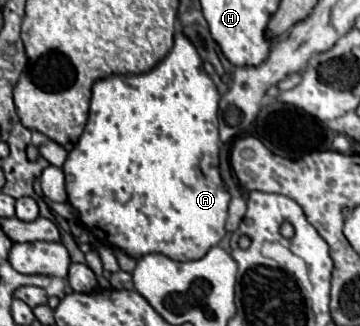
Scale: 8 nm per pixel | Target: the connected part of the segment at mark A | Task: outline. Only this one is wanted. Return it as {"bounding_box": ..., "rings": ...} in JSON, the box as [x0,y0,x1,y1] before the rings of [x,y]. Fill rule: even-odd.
{"bounding_box":[62,33,230,261],"rings":[[[178,33],[174,37],[174,47],[172,51],[148,73],[140,73],[140,75],[112,75],[106,77],[102,81],[96,81],[94,89],[92,89],[92,103],[90,103],[90,113],[88,113],[88,123],[84,127],[84,133],[80,135],[78,143],[74,145],[74,149],[68,153],[62,171],[66,177],[66,193],[68,193],[68,203],[78,211],[78,219],[82,221],[84,227],[88,227],[88,231],[102,241],[104,245],[116,247],[122,253],[126,253],[132,259],[138,259],[142,255],[148,253],[162,253],[170,259],[178,259],[178,261],[194,261],[194,259],[202,259],[202,255],[206,255],[206,251],[214,245],[218,245],[218,241],[226,235],[224,223],[228,217],[228,203],[230,203],[230,193],[226,191],[222,177],[220,177],[220,169],[218,169],[218,149],[220,149],[220,141],[218,141],[218,89],[212,83],[212,79],[208,77],[208,73],[200,73],[202,71],[202,61],[194,49],[194,45],[182,35]]]}

